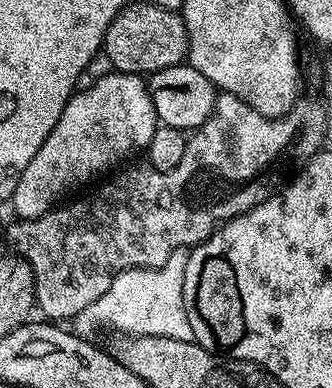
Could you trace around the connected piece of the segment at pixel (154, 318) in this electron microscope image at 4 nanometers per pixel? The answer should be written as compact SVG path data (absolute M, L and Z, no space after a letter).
M180 250L173 253L160 268L151 268L151 288L145 284L147 274L143 274L143 268L126 268L124 272L117 274L109 290L105 290L105 294L101 294L101 298L97 298L93 306L81 310L77 320L83 325L77 328L78 335L87 338L92 335L91 328L98 324L112 324L119 334L130 334L132 337L164 336L178 340L188 339L187 315L183 305L187 258L188 253Z

